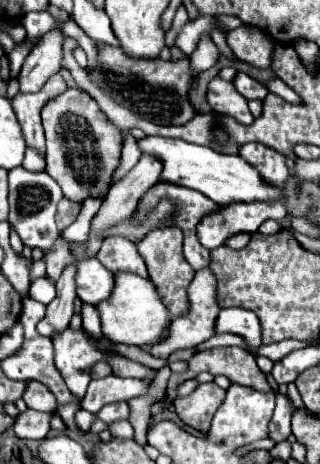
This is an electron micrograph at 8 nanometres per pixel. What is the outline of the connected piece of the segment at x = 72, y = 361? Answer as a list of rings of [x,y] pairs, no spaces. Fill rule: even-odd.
[[[71,325],[53,337],[55,365],[61,371],[69,391],[83,397],[91,381],[91,367],[109,357],[123,357],[115,351],[115,343],[107,337],[93,337],[83,327],[73,329]]]

